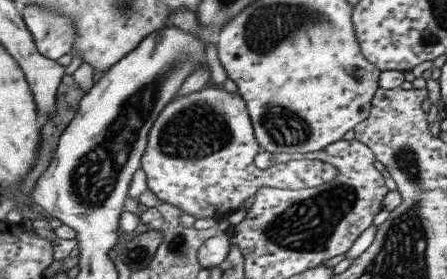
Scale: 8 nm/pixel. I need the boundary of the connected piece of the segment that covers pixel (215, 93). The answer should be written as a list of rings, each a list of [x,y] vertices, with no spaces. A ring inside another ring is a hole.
[[[210,84],[200,92],[174,99],[166,105],[151,128],[141,168],[147,174],[149,190],[156,194],[159,203],[175,204],[197,219],[229,215],[254,197],[263,186],[288,190],[309,189],[333,181],[339,173],[334,165],[320,160],[292,160],[269,169],[261,169],[255,164],[255,159],[261,152],[245,99],[238,90],[226,92],[221,86]]]

